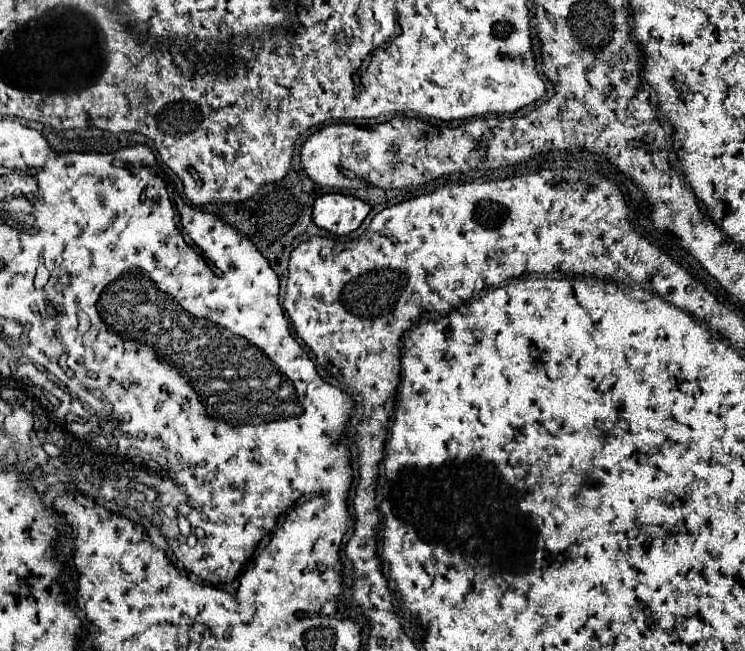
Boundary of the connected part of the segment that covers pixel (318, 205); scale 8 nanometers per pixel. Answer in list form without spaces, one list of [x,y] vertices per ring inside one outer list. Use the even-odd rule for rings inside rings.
[[[324,194],[324,196],[318,196],[314,202],[312,220],[316,226],[342,236],[342,234],[354,232],[364,222],[368,212],[370,212],[370,206],[354,196]]]

